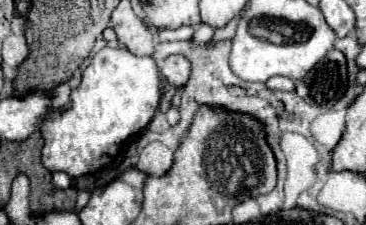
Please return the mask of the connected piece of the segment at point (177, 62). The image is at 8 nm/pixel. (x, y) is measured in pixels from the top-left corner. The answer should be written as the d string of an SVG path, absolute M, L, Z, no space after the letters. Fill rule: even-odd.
M169 55L161 63L161 77L173 87L185 85L189 75L191 75L191 63L183 55Z

